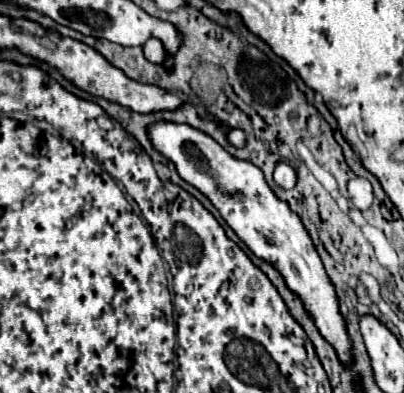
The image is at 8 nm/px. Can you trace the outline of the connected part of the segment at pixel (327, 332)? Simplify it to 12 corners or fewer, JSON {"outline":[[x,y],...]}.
{"outline":[[155,123],[175,163],[301,299],[351,367],[335,287],[263,171],[189,125]]}

